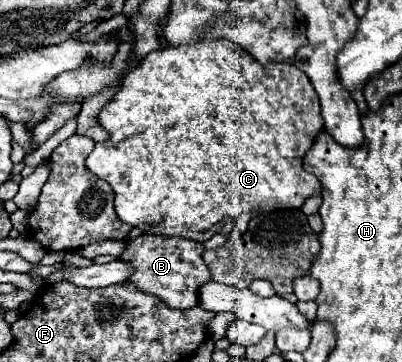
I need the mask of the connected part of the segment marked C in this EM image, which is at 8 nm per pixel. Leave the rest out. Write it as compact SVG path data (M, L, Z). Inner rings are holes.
M198 40L194 44L166 46L166 48L158 48L158 50L150 52L144 60L140 60L140 64L136 64L136 68L132 68L124 76L120 90L100 110L98 122L110 134L110 138L104 142L98 142L94 146L94 150L86 158L86 168L94 176L106 180L112 186L112 190L116 194L114 206L116 206L118 218L130 226L140 228L144 234L178 236L178 238L204 242L210 236L214 236L216 232L226 232L226 234L232 232L242 216L252 218L260 212L272 212L272 210L280 210L280 208L300 208L308 196L312 196L314 192L320 190L318 178L314 174L308 174L306 170L302 170L304 154L310 150L318 132L324 128L318 96L316 96L316 90L312 88L308 76L304 72L300 72L294 64L286 64L286 62L260 64L252 54L244 52L230 40Z

